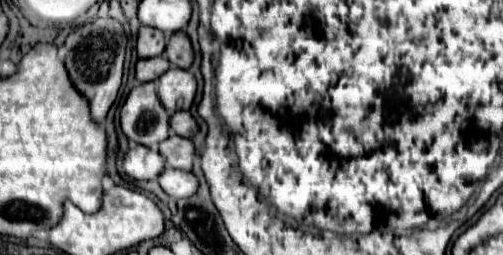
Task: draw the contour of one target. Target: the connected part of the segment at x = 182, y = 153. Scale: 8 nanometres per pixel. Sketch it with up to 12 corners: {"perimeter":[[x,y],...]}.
{"perimeter":[[170,135],[158,147],[166,167],[192,169],[194,145]]}

